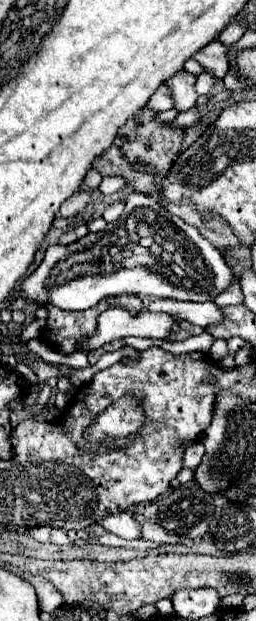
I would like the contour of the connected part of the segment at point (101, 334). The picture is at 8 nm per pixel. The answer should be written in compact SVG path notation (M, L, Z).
M109 308L99 316L99 326L91 342L83 342L79 350L89 352L99 346L113 342L115 338L145 336L153 340L167 340L171 330L177 326L177 318L167 312L141 310L139 314L129 314L123 308Z

